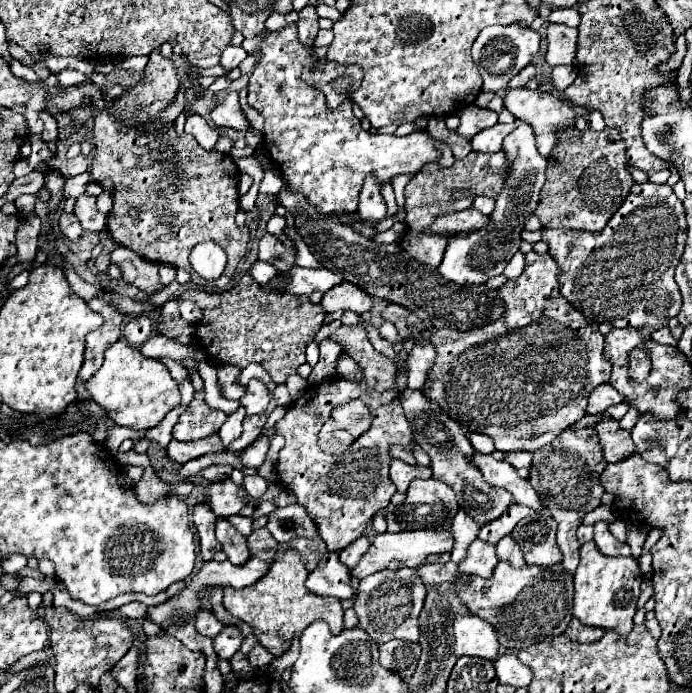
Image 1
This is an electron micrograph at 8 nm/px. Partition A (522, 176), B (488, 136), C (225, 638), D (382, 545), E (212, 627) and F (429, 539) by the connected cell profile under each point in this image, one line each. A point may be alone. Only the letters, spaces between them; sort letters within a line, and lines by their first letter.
A
B
C
D F
E

